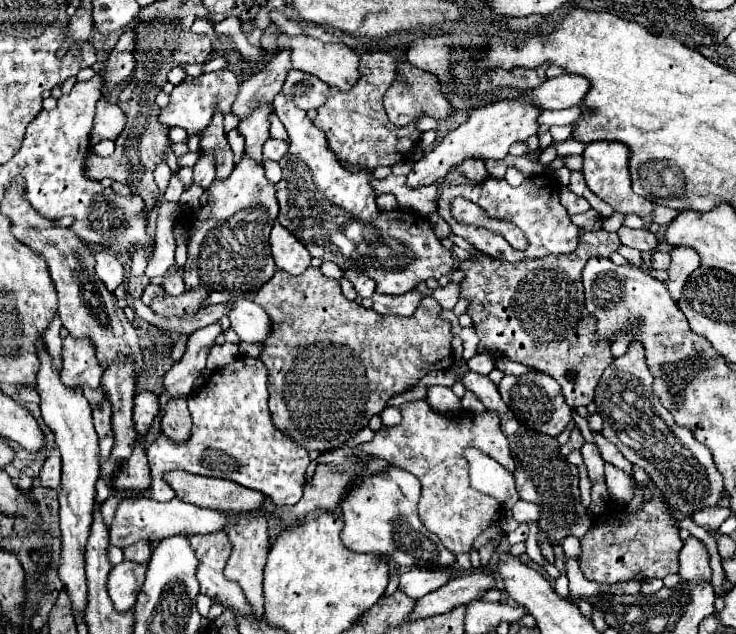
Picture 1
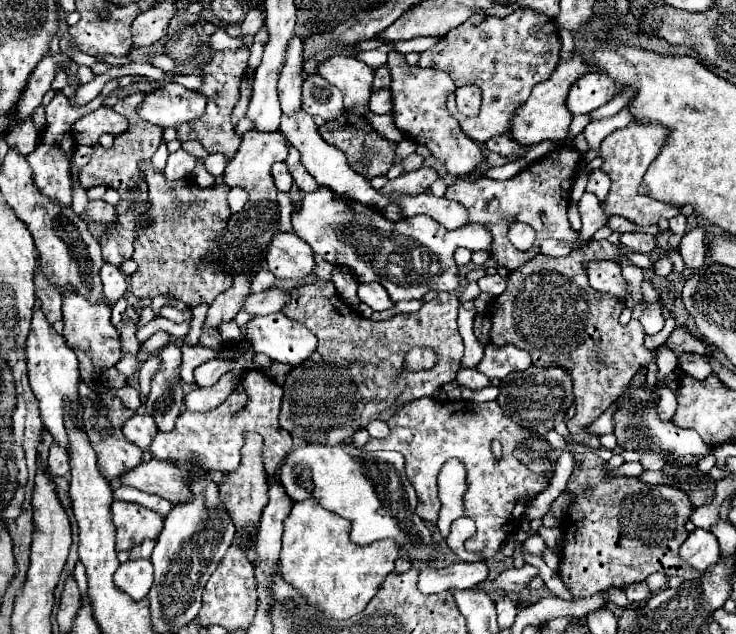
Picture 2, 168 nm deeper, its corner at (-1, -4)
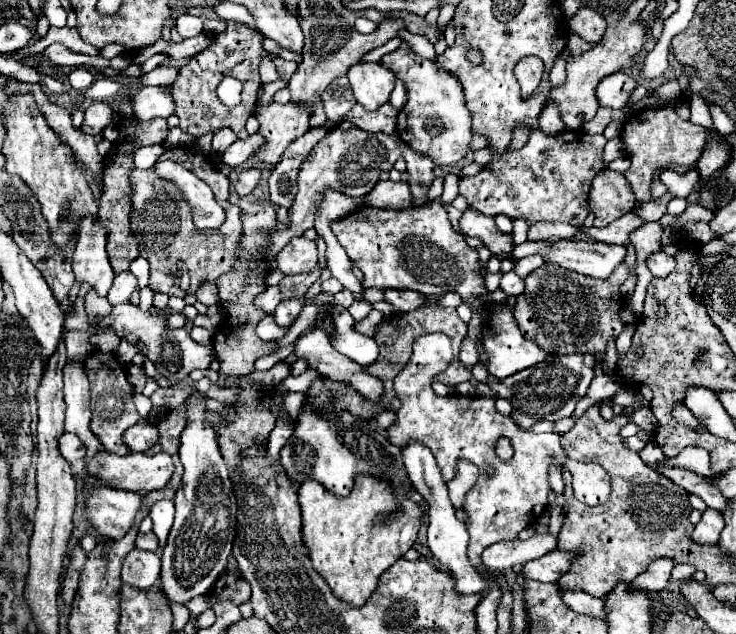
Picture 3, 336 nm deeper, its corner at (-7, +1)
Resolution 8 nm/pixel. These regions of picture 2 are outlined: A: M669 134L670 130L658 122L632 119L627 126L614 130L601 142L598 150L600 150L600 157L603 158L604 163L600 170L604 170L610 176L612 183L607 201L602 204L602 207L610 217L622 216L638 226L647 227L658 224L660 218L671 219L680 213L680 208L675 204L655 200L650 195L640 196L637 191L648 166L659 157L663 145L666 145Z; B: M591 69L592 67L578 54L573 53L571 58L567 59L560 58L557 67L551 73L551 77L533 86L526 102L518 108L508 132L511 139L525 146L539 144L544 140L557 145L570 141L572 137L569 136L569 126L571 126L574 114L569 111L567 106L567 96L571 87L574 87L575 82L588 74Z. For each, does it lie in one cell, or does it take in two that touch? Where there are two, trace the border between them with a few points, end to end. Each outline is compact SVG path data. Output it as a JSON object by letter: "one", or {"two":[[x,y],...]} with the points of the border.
{"A":"one","B":"one"}

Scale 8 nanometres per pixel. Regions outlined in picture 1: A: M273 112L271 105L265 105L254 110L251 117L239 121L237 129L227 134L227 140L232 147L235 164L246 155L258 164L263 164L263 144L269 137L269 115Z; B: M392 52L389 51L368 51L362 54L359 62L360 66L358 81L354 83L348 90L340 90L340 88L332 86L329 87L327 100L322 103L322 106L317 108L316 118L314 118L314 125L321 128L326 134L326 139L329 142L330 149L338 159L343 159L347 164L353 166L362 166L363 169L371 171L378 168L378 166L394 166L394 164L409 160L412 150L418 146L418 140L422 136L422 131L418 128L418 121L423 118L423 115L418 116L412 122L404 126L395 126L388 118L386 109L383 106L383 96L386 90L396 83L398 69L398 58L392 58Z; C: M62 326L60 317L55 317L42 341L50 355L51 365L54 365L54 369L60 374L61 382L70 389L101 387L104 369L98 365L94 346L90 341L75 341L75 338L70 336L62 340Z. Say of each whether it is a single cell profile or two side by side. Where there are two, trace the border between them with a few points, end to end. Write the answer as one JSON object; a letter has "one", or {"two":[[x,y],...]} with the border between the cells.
{"A":{"two":[[237,129],[236,131],[242,137],[242,151],[245,154]]},"B":"one","C":{"two":[[63,340],[61,350],[63,366],[59,373]]}}

